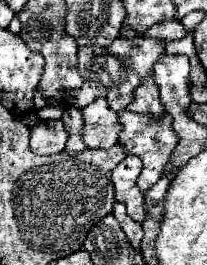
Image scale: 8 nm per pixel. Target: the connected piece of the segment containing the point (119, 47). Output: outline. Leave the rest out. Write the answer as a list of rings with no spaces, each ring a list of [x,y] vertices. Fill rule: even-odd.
[[[144,36],[132,40],[116,38],[108,48],[78,46],[78,72],[84,78],[84,84],[78,90],[70,92],[70,106],[84,108],[96,98],[104,96],[114,112],[124,110],[130,104],[130,100],[134,100],[134,88],[142,84],[146,76],[152,76],[154,60],[158,60],[158,56],[164,54],[164,46],[166,44]]]

